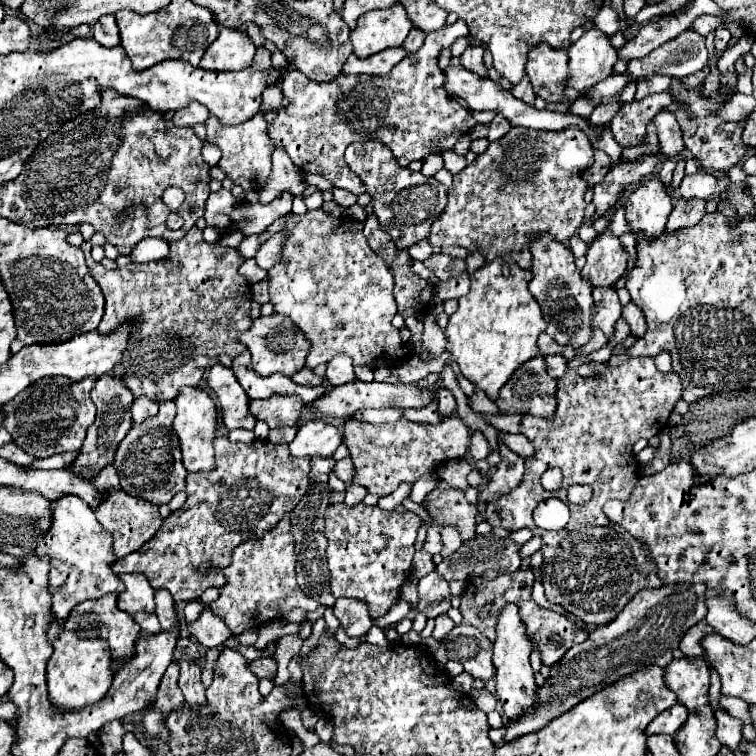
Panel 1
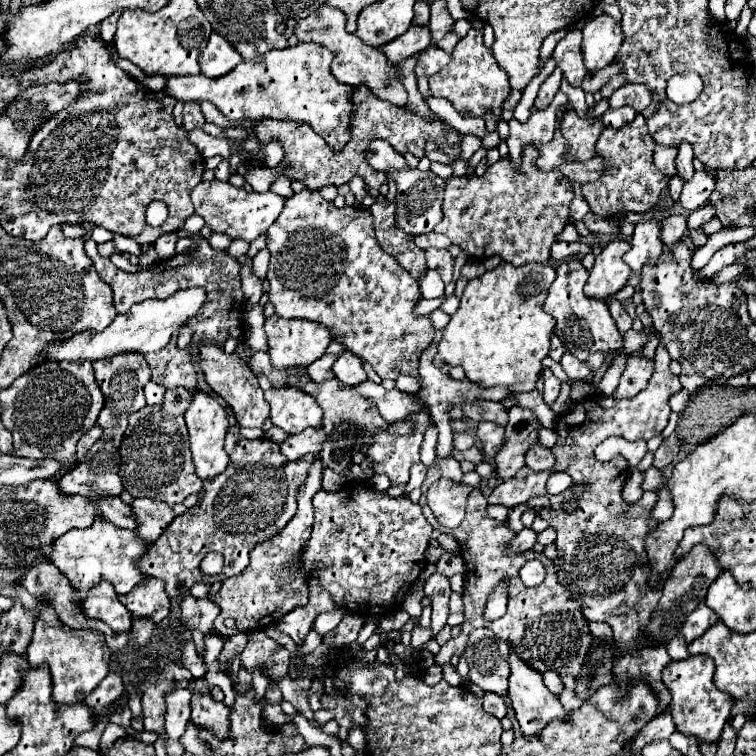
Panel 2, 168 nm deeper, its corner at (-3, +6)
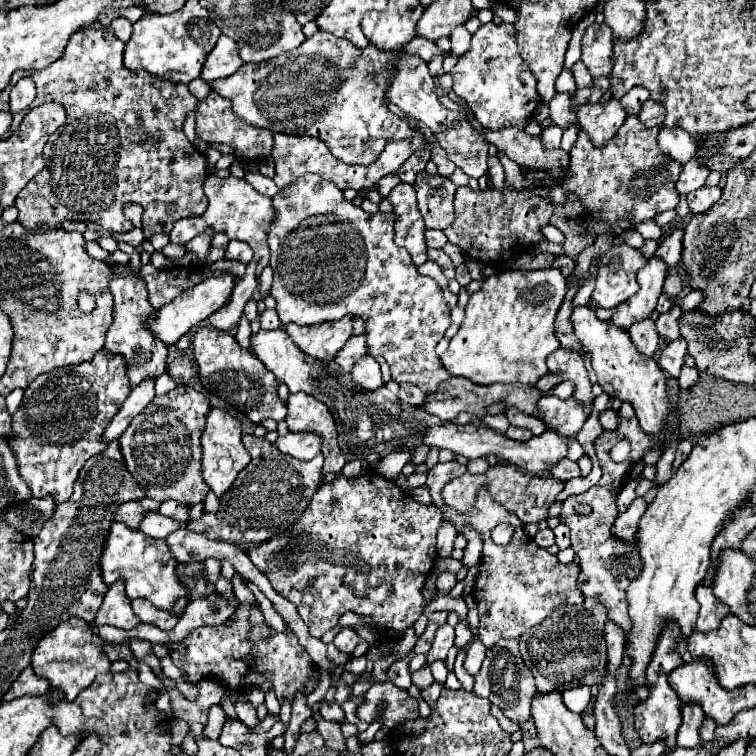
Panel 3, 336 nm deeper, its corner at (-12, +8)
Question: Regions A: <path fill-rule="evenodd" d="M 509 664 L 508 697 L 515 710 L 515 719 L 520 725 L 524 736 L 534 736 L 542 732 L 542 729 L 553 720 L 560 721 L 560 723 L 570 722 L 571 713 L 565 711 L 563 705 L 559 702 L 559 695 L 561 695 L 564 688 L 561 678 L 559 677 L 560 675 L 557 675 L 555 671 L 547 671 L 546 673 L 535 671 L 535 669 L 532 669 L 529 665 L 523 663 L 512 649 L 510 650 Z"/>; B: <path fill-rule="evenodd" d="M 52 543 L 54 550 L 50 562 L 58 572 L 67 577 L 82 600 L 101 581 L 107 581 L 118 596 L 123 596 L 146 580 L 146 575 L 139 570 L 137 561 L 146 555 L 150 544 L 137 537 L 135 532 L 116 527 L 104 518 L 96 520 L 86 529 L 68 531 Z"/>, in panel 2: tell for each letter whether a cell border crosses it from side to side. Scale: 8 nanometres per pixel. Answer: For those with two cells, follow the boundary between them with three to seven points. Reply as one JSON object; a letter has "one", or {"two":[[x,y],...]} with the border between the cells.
{"A":{"two":[[542,673],[542,681],[558,698]]},"B":"one"}

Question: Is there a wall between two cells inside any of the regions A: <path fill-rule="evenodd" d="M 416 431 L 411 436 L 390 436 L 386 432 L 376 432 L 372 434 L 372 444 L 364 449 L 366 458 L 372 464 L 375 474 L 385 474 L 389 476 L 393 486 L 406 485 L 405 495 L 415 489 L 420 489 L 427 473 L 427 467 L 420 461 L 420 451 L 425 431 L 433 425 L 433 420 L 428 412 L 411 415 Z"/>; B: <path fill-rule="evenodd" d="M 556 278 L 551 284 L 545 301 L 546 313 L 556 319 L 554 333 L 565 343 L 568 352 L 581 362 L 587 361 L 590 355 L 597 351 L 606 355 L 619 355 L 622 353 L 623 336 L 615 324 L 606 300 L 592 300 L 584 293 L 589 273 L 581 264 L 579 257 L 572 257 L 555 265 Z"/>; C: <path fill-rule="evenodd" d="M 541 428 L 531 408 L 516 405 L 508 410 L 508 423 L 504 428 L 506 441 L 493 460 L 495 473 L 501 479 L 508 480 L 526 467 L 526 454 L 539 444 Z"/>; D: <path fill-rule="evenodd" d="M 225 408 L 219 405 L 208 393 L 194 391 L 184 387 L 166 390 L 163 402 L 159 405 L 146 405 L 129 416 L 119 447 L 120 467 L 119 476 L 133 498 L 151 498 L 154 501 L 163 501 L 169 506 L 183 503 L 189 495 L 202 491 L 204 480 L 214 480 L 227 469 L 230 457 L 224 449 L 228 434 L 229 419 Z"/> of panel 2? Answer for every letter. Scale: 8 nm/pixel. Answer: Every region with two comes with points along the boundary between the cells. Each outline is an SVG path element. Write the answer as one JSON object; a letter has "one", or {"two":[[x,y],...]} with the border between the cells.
{"A":{"two":[[419,461],[410,468],[406,484]]},"B":"one","C":"one","D":{"two":[[195,391],[184,412],[183,418],[187,427],[194,472],[203,480]]}}

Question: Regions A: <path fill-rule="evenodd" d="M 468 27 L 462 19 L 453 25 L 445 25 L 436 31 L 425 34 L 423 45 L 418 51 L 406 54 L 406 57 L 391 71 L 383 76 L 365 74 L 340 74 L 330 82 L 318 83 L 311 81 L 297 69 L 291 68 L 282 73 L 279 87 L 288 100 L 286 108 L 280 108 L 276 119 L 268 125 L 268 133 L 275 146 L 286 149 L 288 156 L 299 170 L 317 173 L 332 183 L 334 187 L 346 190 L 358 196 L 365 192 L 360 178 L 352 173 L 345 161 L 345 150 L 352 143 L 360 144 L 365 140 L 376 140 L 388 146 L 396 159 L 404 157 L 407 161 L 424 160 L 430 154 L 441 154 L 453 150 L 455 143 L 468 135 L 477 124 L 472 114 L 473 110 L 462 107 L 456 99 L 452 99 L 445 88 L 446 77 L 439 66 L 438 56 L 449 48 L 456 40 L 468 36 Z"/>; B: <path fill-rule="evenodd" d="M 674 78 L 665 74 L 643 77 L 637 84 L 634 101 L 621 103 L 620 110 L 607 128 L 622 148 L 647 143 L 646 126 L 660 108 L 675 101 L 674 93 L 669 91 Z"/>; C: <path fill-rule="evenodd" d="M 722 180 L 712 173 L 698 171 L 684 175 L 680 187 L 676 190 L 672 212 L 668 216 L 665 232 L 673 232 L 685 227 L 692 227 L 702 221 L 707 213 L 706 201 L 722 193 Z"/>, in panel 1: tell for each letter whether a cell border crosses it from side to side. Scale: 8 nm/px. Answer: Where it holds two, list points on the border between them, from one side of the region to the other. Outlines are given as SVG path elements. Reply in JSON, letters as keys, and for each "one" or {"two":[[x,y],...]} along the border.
{"A":"one","B":{"two":[[668,90],[662,90],[654,94],[648,94],[643,98],[635,99]]},"C":{"two":[[677,195],[686,198],[701,198],[705,201]]}}

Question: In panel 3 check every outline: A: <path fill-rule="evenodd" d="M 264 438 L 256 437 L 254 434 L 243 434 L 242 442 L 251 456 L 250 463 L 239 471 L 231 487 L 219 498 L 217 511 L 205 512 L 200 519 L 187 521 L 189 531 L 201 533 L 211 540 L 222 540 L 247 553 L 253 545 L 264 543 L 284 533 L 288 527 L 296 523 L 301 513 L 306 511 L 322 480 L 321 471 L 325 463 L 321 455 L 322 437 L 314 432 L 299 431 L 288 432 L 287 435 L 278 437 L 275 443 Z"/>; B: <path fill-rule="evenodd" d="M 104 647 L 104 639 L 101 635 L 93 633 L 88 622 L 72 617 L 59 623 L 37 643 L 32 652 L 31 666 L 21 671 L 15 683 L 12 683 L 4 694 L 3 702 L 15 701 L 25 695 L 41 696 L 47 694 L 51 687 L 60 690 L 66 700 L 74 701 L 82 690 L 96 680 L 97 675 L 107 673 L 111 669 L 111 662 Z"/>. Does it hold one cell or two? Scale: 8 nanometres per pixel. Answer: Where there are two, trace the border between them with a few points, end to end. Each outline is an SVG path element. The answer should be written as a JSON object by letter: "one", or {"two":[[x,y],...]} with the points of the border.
{"A":{"two":[[274,443],[278,449],[301,460],[309,460],[318,454],[320,455]]},"B":{"two":[[31,666],[32,670],[45,678],[51,686]]}}

